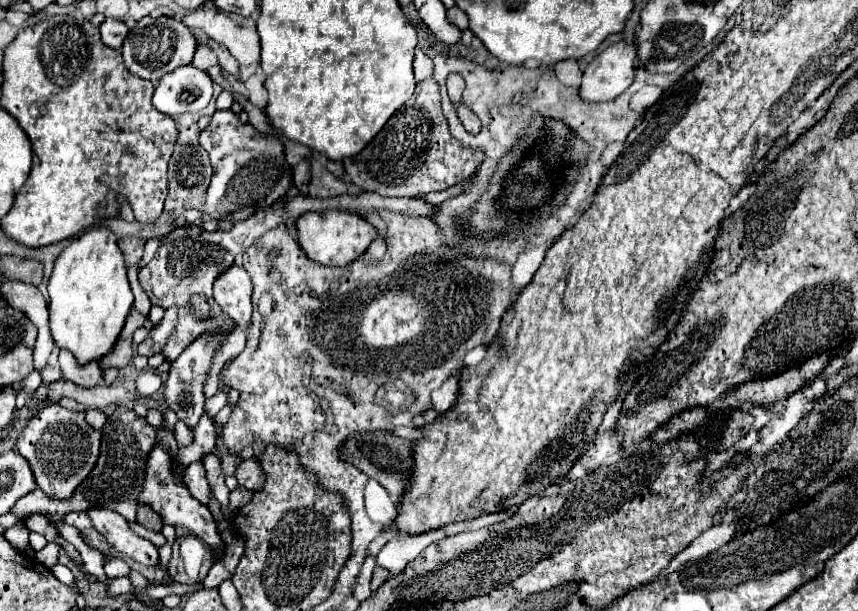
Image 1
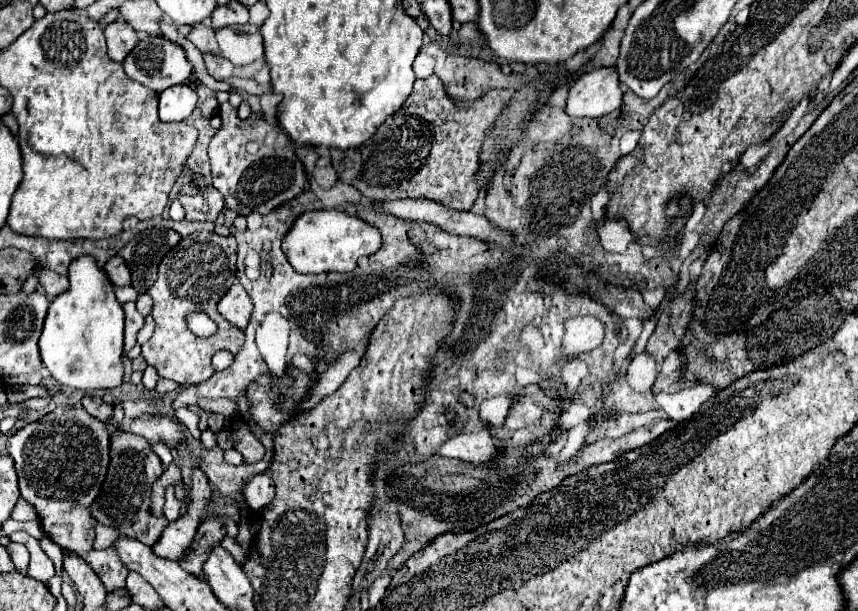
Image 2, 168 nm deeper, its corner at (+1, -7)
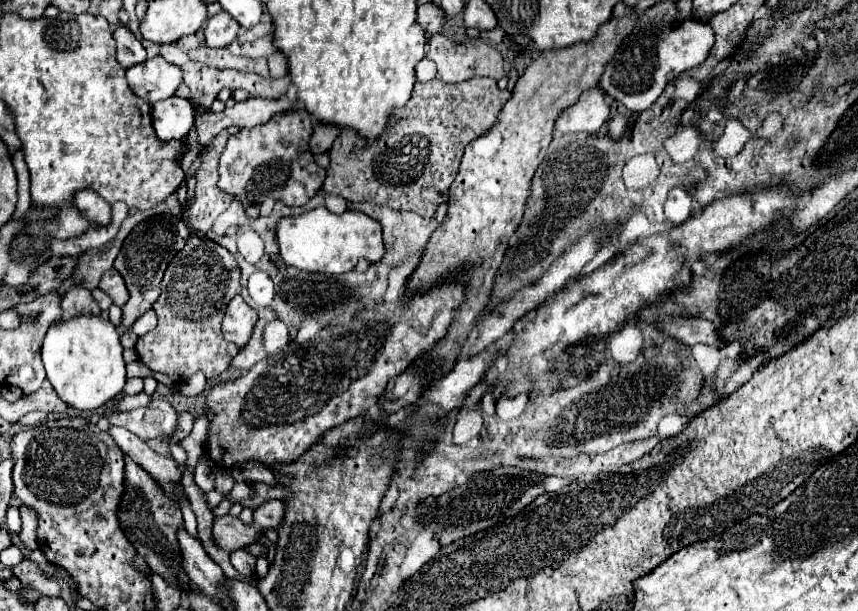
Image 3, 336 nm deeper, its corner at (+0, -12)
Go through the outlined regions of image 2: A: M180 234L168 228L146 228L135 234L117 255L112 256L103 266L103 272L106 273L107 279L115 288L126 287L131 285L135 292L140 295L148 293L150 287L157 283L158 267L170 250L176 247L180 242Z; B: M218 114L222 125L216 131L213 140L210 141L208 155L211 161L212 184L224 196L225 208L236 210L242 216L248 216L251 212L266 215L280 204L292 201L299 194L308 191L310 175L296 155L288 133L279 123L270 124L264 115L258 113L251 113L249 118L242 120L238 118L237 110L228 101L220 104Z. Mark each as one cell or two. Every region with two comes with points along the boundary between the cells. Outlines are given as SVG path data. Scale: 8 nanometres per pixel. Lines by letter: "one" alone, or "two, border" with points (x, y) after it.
A: two, border (117, 255), (122, 258), (129, 271), (131, 284)
B: one

